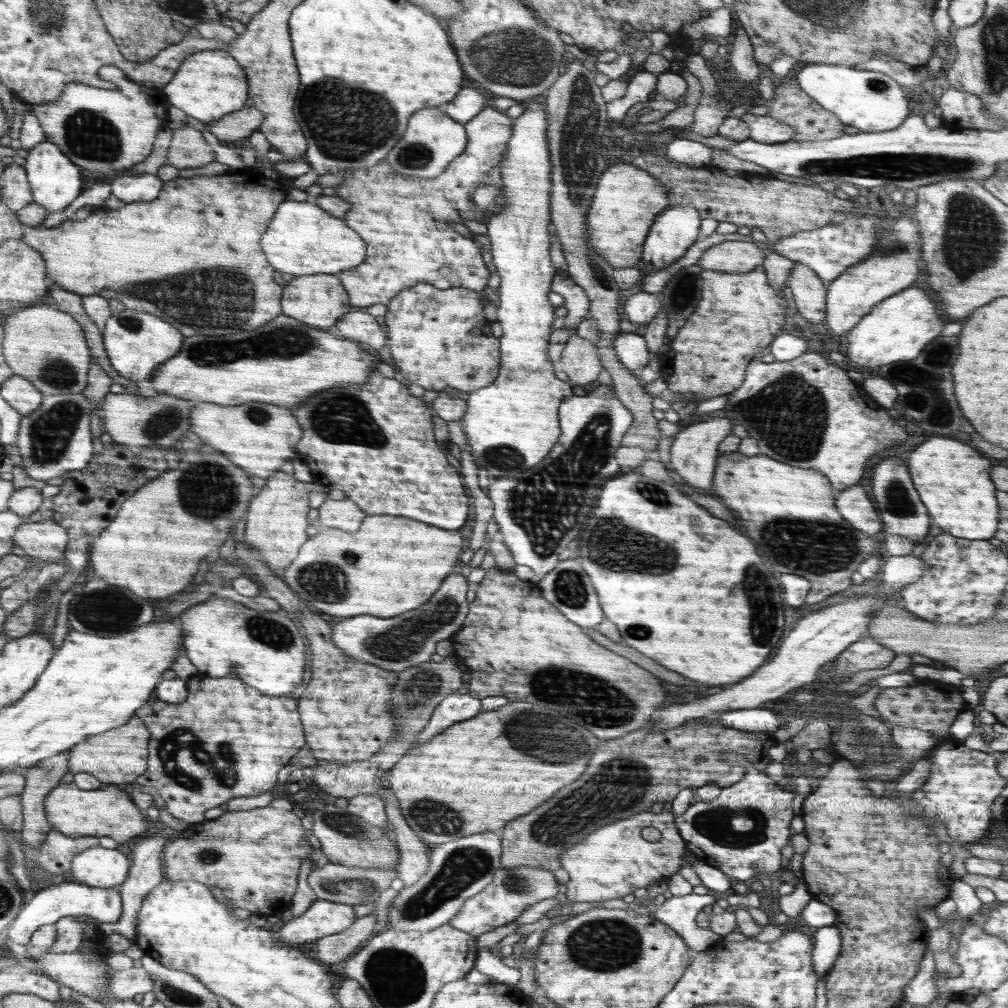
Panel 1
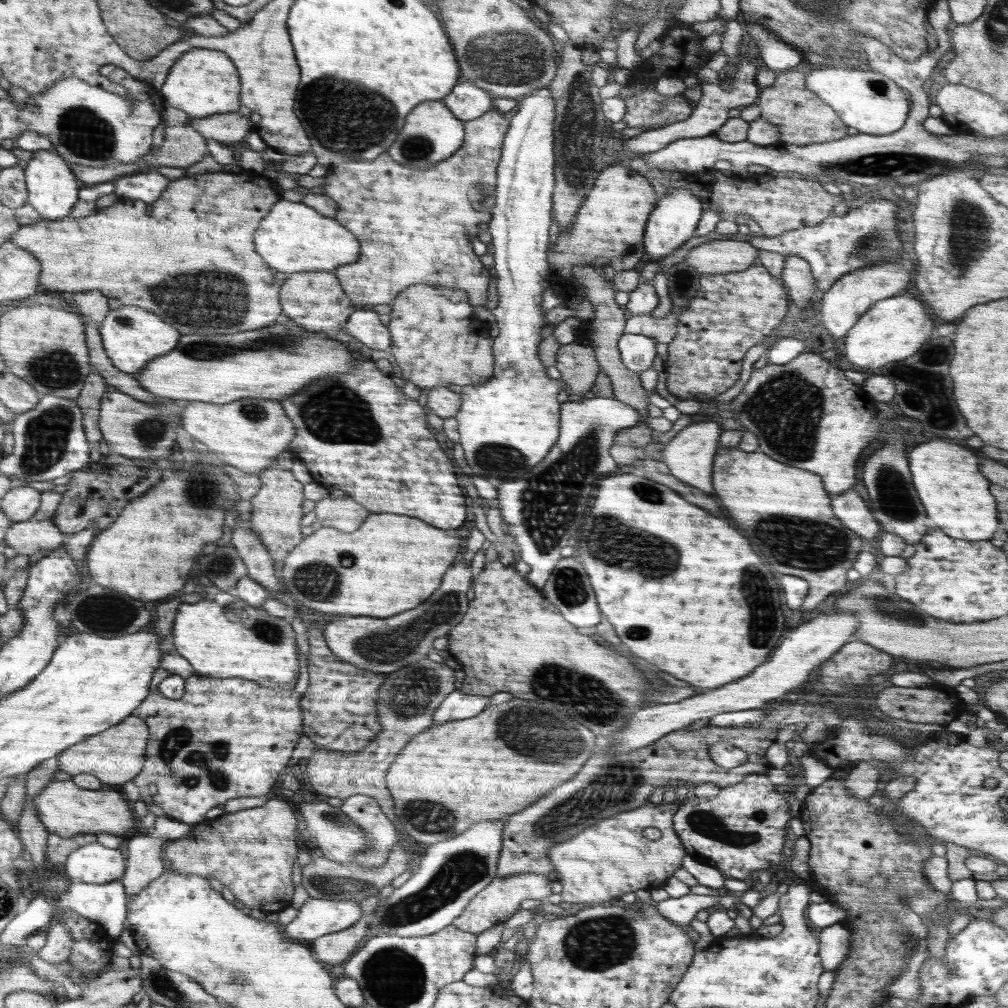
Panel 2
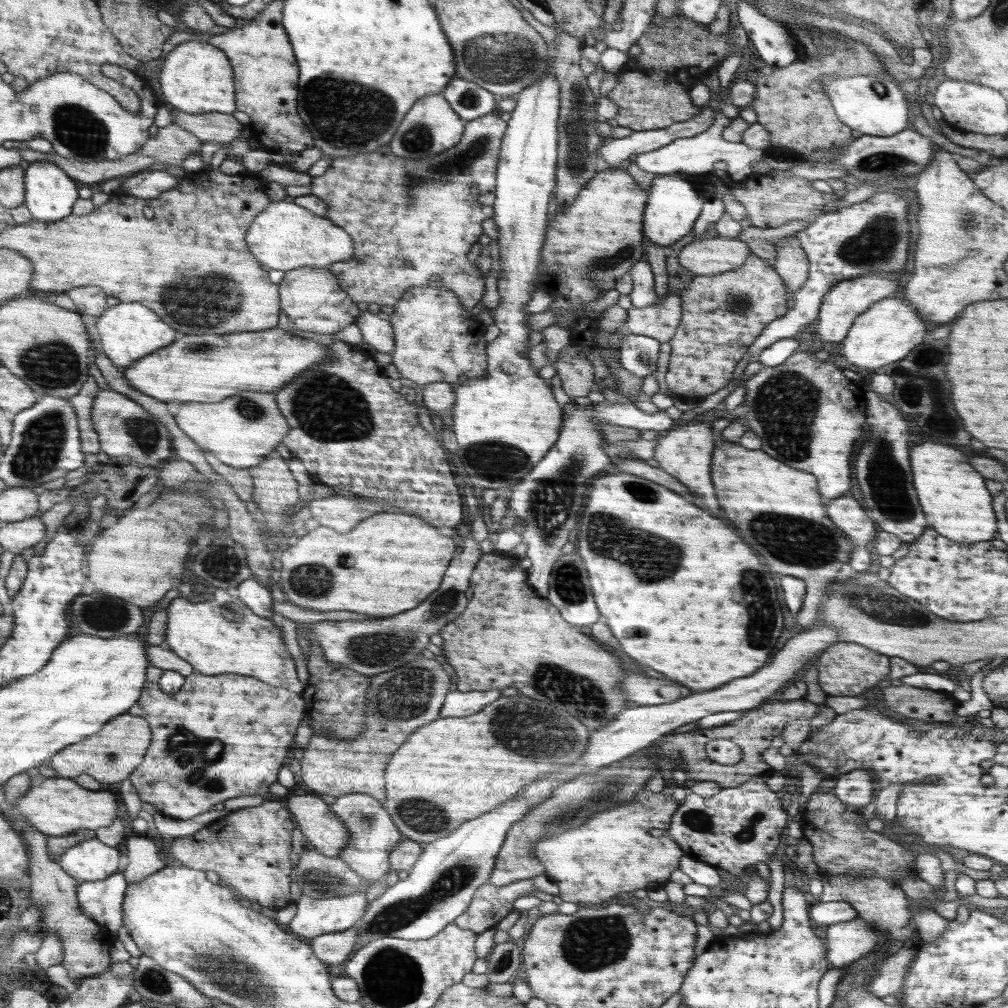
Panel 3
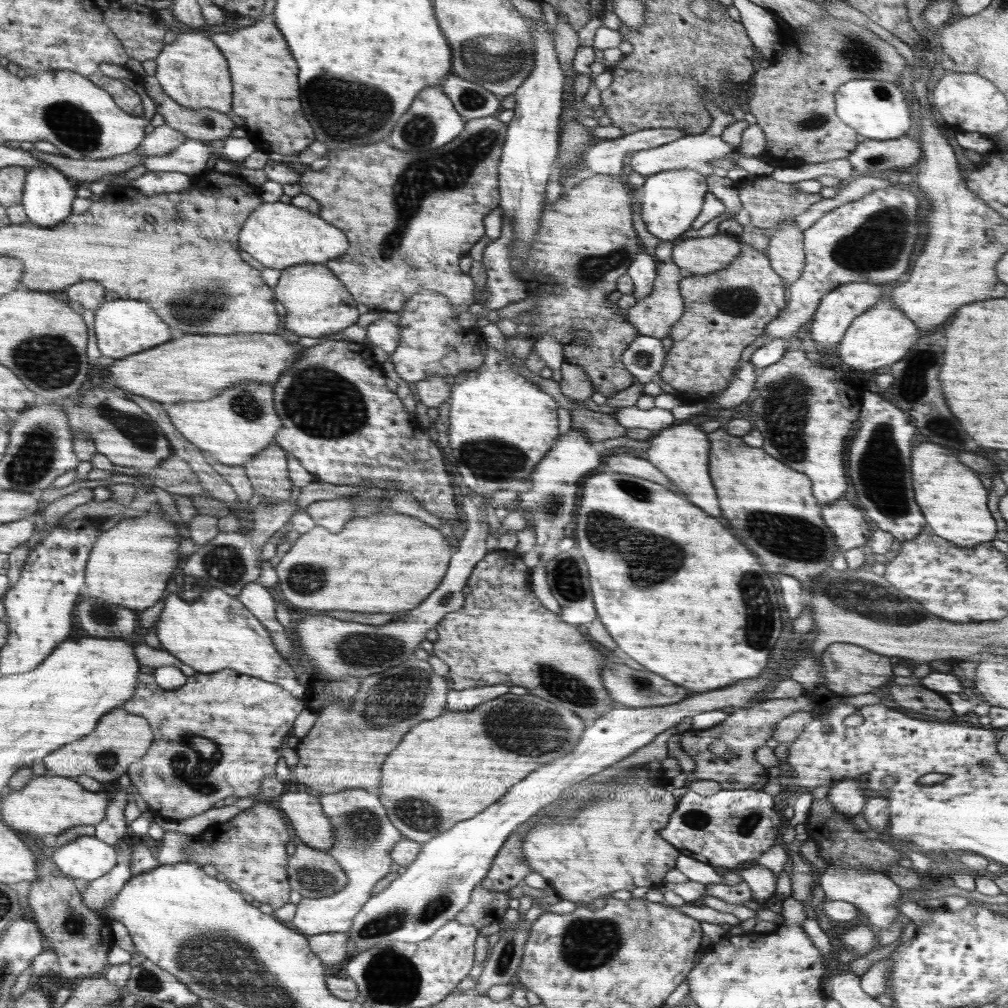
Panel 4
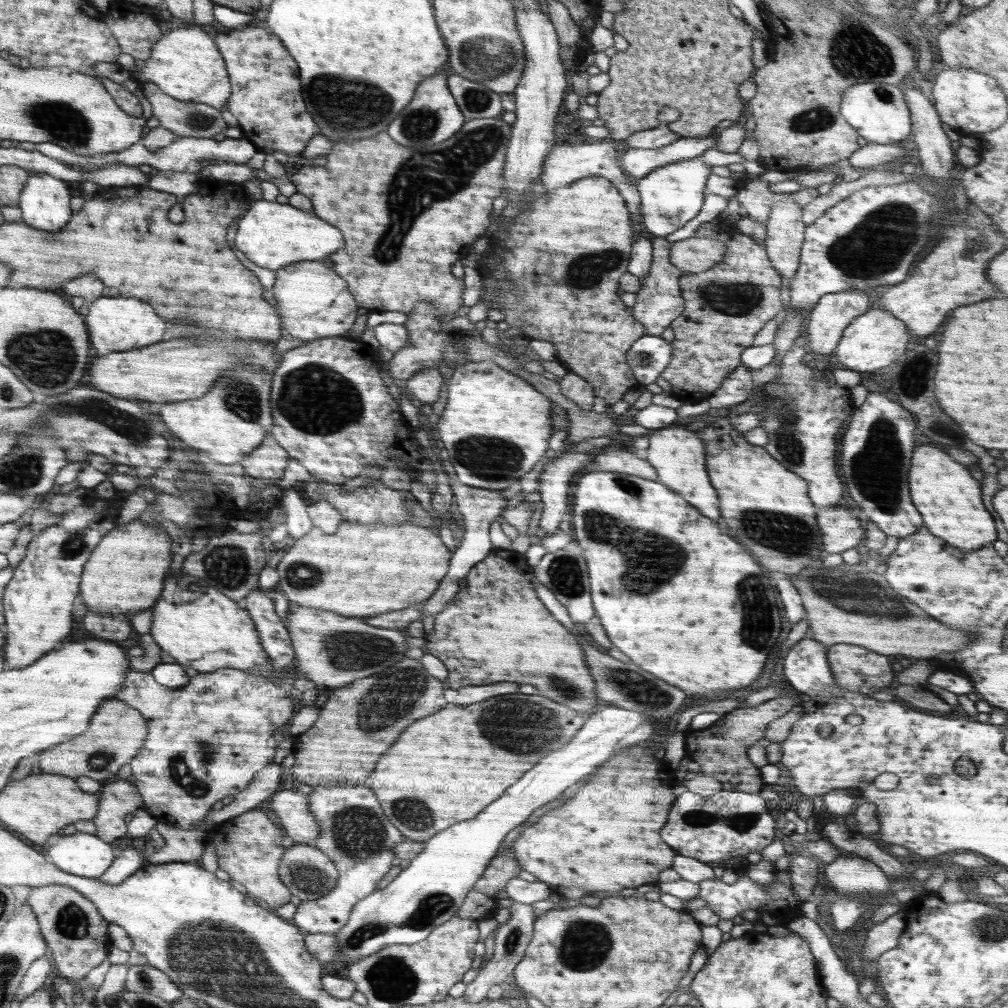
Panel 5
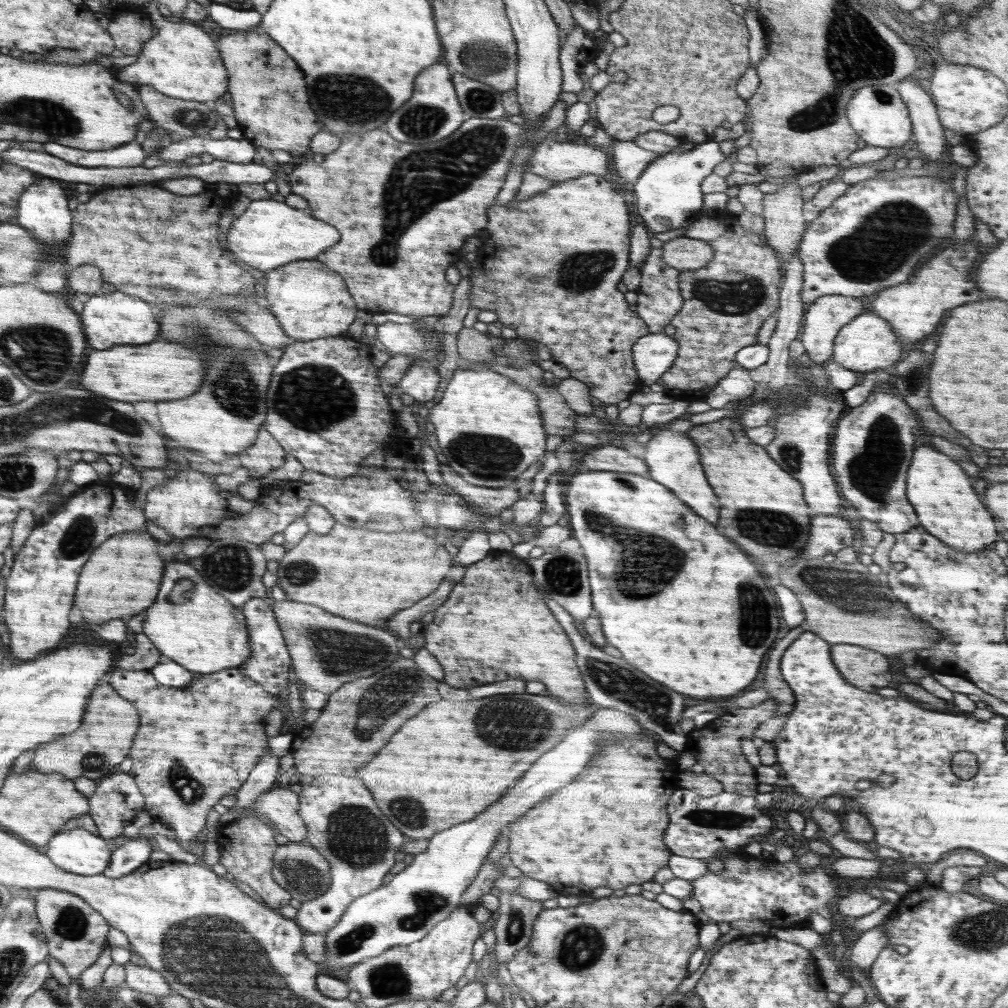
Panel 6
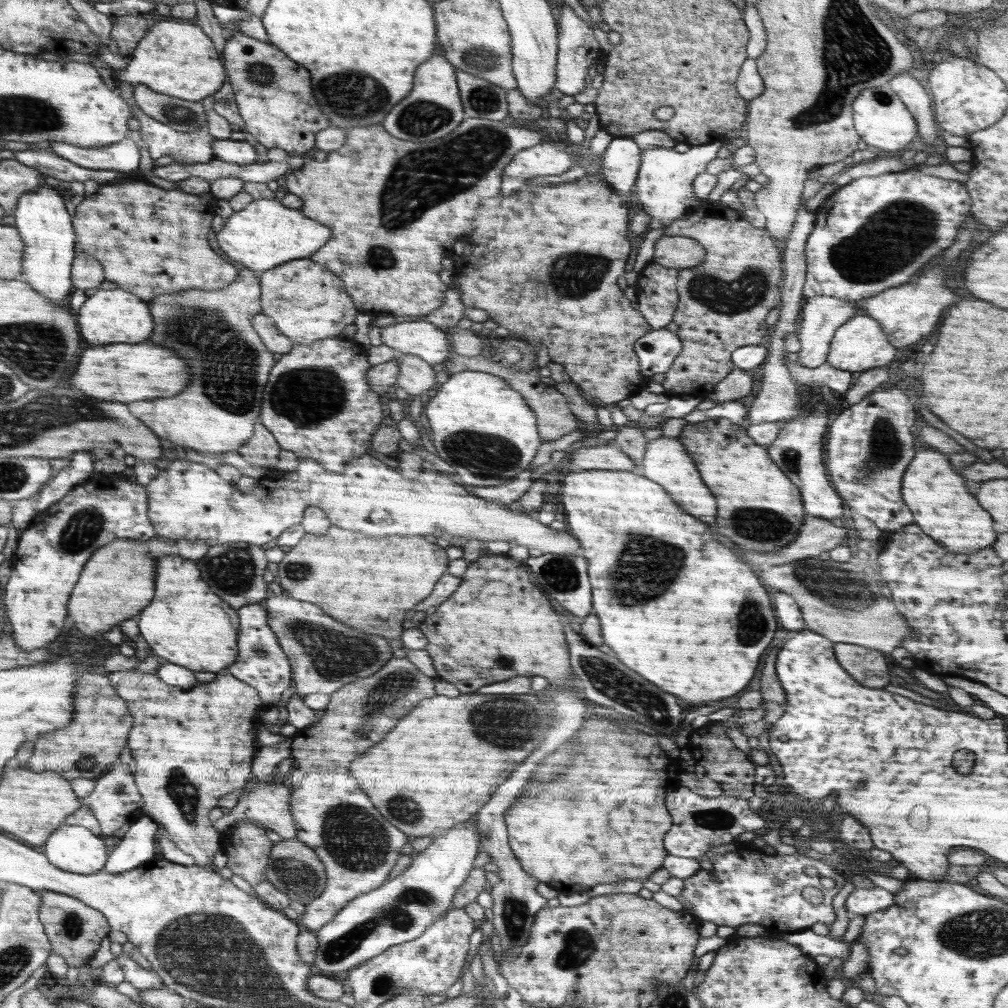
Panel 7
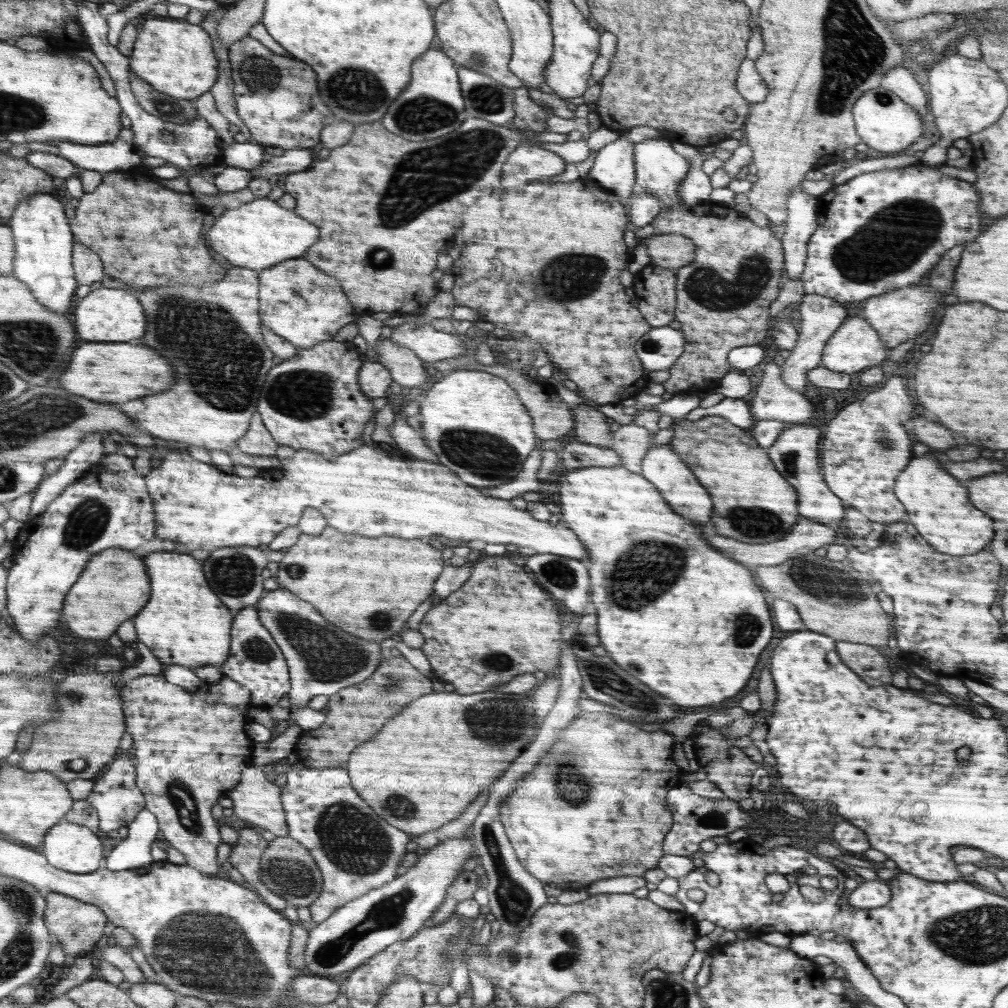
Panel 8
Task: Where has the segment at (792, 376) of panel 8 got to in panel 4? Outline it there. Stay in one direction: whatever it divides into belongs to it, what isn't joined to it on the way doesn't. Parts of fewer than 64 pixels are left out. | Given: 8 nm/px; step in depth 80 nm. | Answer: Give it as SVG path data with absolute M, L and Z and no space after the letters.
M866 281L843 284L827 292L819 300L818 308L813 315L809 330L810 337L826 348L834 348L842 340L855 318L881 300L882 292L884 292L884 285Z

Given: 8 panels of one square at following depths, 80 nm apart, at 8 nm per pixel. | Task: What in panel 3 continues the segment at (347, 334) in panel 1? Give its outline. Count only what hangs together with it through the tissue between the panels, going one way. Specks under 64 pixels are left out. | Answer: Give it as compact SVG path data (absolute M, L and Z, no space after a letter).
M367 310L356 317L355 324L360 329L363 342L376 351L392 353L395 338L390 321L383 320Z

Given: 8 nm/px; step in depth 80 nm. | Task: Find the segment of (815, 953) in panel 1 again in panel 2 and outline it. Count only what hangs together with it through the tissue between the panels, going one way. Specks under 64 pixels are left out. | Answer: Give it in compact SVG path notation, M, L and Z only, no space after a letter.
M834 924L820 930L819 957L823 971L834 970L849 953L851 930L844 924Z

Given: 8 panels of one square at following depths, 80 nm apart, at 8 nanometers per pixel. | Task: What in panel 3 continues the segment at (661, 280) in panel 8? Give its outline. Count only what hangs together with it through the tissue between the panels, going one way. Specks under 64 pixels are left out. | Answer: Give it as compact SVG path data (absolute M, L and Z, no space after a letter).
M668 287L666 299L662 303L657 303L657 300L646 308L630 308L627 310L627 319L623 324L623 328L630 334L641 334L655 338L662 342L669 342L675 335L676 327L680 324L681 319L681 297L675 292L671 292Z

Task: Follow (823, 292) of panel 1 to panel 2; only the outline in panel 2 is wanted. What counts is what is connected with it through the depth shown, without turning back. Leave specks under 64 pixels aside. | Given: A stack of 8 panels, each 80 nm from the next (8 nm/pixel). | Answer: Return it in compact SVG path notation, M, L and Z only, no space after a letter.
M784 254L785 265L781 274L783 285L787 288L790 299L798 308L805 308L815 294L815 278L808 262L799 256Z

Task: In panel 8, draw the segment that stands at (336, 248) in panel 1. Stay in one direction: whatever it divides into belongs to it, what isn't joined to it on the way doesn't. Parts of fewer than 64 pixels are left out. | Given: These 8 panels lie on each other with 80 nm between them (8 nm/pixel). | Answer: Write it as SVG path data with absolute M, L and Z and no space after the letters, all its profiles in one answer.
M266 197L254 199L236 209L226 209L215 219L205 237L208 246L212 246L226 262L259 272L284 260L302 257L319 241L320 232L293 209L284 208Z

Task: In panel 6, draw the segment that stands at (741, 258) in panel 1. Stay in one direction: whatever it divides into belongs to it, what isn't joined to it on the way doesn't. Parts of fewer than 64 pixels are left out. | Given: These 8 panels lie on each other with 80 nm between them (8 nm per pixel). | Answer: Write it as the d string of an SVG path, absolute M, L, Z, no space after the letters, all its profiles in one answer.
M686 236L663 242L661 253L665 264L679 271L700 270L715 255L706 241Z

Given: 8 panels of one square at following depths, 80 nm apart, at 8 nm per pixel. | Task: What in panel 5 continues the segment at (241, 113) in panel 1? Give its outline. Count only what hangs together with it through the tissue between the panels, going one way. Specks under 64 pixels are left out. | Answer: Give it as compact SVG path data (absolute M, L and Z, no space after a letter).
M150 81L142 83L142 96L152 103L160 126L179 137L215 138L224 133L228 124L222 118L221 109L198 102L184 102L168 96Z

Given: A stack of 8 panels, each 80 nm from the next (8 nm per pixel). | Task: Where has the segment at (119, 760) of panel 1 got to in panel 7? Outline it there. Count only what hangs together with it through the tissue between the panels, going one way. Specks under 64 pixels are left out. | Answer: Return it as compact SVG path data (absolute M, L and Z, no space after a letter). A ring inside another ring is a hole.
M103 671L83 672L78 682L80 710L76 710L76 722L72 722L70 728L56 730L56 734L48 734L48 738L40 738L32 758L28 760L28 768L38 773L54 770L68 780L89 778L99 781L124 750L135 720L126 700L116 694L117 691L110 686L112 682ZM76 760L80 761L76 764Z

